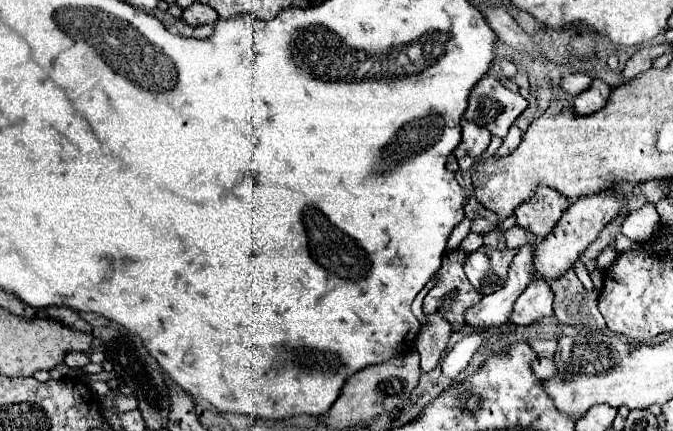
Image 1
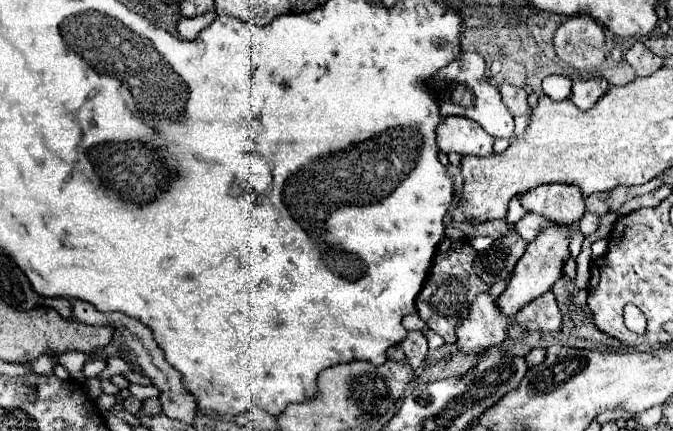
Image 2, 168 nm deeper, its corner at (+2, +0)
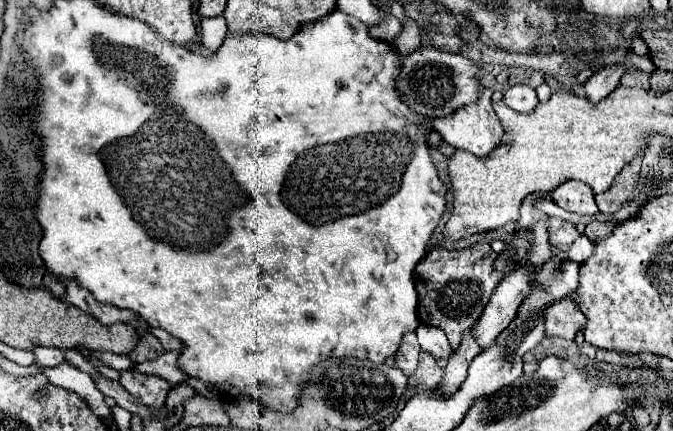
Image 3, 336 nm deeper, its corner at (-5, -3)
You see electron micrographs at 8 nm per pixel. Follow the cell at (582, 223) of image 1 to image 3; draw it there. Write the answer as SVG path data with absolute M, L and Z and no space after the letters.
M523 266L499 282L495 292L491 294L491 300L483 308L483 314L471 328L471 334L475 334L481 350L487 350L487 346L491 346L491 342L495 342L495 338L515 318L519 304L531 292L529 282L533 272L535 270L527 270L527 266Z

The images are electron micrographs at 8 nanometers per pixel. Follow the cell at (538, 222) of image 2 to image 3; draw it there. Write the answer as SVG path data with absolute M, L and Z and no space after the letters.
M549 218L549 240L553 246L567 250L581 234L577 232L575 224L565 222L561 218Z

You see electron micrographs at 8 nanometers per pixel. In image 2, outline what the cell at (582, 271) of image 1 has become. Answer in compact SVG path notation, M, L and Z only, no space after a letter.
M574 225L573 227L574 229L572 229L572 241L570 243L570 252L571 256L576 259L580 254L582 243L585 238L577 226Z

